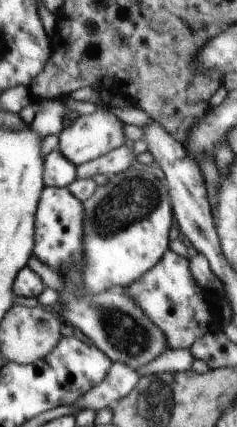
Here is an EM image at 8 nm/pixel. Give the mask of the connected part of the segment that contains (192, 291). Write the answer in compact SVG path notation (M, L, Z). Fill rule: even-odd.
M168 249L154 268L143 277L125 288L131 300L139 304L143 313L163 334L167 340L166 350L187 348L199 340L199 336L215 328L216 316L210 307L211 296L191 276L189 259Z

